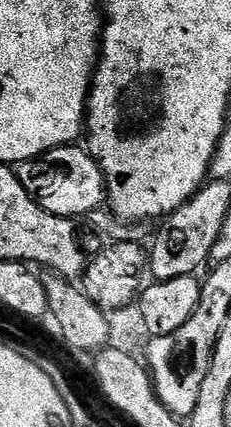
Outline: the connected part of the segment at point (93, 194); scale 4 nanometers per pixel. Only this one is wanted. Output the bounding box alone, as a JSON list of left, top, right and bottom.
[16,144,107,219]

